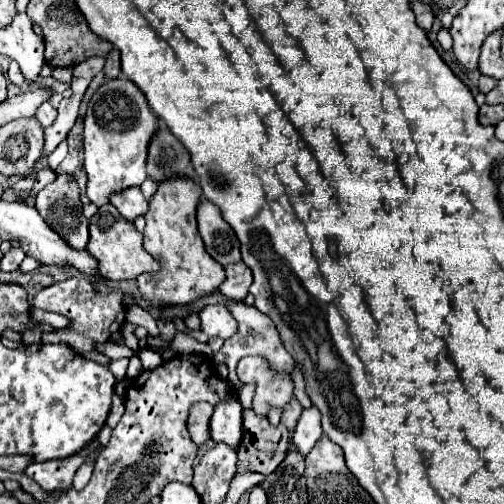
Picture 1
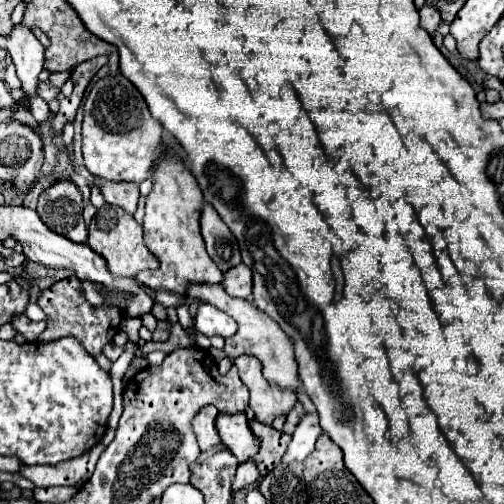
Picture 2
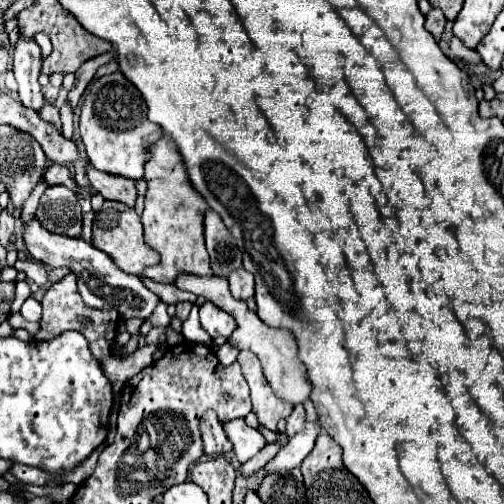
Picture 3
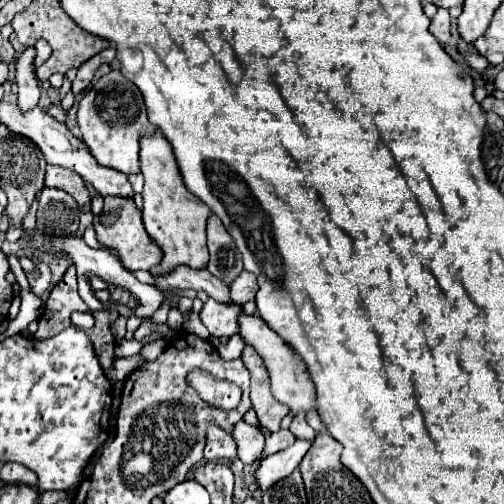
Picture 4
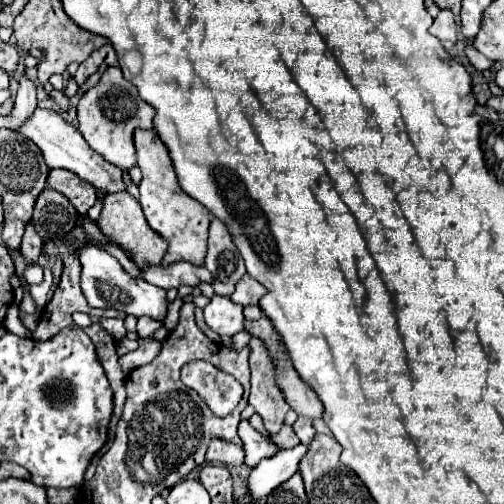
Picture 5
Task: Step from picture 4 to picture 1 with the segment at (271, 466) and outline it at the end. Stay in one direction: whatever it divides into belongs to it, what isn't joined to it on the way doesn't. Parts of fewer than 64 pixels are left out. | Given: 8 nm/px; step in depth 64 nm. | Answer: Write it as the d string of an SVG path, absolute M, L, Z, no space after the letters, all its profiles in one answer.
M312 406L302 412L296 424L296 430L292 432L292 444L298 448L302 456L306 456L314 448L314 444L320 440L320 436L322 436L320 412L316 406Z

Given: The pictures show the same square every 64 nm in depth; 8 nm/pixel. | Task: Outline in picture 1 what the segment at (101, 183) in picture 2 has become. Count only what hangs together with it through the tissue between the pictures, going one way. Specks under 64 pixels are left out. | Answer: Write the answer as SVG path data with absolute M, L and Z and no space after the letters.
M138 186L124 188L124 192L112 192L110 204L114 204L126 220L134 220L136 216L146 214L146 208L148 208L148 202L142 196Z

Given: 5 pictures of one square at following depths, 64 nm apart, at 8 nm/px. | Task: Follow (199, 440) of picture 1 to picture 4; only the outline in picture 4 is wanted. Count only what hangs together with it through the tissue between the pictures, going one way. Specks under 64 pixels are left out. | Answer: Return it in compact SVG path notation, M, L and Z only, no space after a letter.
M210 428L208 430L208 440L204 448L204 458L206 460L238 460L238 448L232 436L226 432L220 432L220 428Z

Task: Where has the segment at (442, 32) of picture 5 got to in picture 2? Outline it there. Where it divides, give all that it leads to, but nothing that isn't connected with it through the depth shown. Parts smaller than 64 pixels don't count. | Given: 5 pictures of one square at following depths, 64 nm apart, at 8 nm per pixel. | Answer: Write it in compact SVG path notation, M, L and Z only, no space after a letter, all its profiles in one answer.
M424 6L424 8L420 10L420 26L422 26L424 30L428 30L430 34L434 34L440 24L442 24L442 18L440 18L440 12L438 12L436 8Z

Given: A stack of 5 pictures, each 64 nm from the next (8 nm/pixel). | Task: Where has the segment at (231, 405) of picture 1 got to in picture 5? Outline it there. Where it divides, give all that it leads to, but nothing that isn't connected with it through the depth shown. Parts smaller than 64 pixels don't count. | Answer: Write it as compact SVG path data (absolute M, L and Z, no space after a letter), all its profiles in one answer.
M242 420L240 426L238 426L238 434L244 442L244 452L246 452L246 466L254 468L262 458L270 458L274 456L280 448L268 438L268 436L262 436L260 432L256 432L248 420Z

